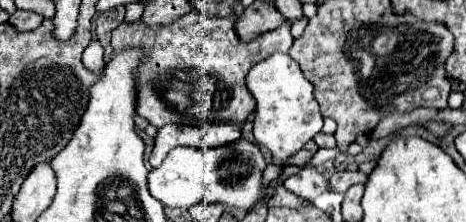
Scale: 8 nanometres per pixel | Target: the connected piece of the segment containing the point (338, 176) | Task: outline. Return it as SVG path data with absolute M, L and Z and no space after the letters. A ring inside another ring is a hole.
M337 171L329 177L329 183L331 183L331 191L343 193L355 183L365 183L365 179L367 179L367 175L359 173L359 171Z

